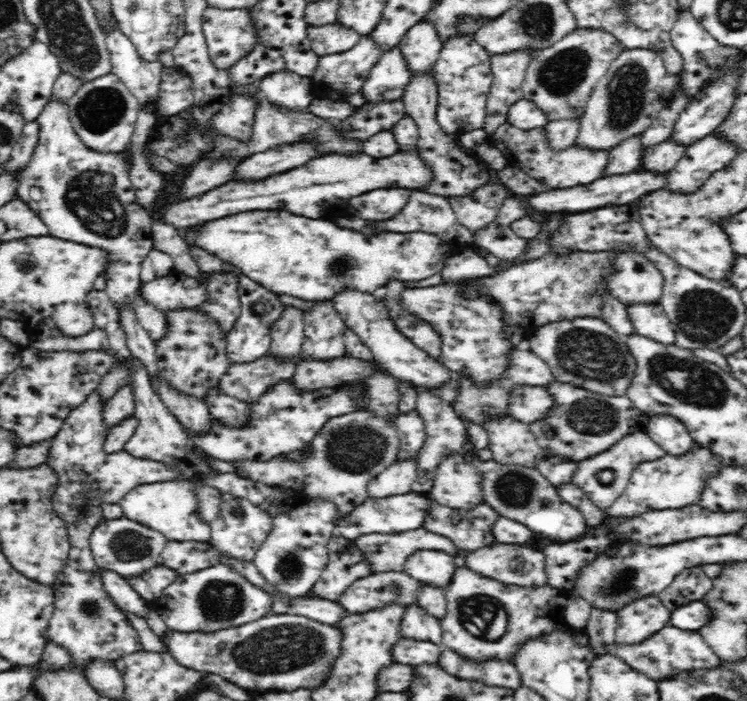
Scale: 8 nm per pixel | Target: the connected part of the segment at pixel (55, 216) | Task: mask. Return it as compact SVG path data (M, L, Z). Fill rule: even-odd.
M54 95L47 100L37 122L41 124L39 141L33 157L21 172L15 199L24 201L42 219L50 236L84 246L104 247L110 252L111 264L105 266L107 284L104 291L118 311L122 306L133 306L136 290L143 284L140 278L141 264L153 249L151 228L154 222L148 211L136 200L128 162L121 153L102 153L88 147L73 129L69 104Z

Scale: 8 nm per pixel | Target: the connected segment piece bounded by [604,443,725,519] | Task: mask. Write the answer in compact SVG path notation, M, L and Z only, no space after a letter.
M695 443L692 450L686 454L665 454L659 460L638 466L632 473L632 478L630 478L622 498L614 501L614 506L610 506L604 512L608 514L608 518L622 519L623 517L641 516L651 511L698 505L706 482L718 474L724 466L721 456L712 447L706 447L700 443Z

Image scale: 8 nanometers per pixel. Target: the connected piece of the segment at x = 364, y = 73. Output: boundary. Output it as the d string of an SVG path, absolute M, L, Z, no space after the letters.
M368 35L361 36L358 44L352 47L351 50L343 51L339 54L328 54L320 58L316 73L310 77L310 80L319 84L322 92L327 90L324 98L341 101L342 98L361 91L362 85L365 84L370 71L377 64L378 59L382 58L383 54L384 51L372 41L372 37Z

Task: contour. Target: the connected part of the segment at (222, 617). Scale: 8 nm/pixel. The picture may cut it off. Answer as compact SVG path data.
M218 563L202 570L181 574L165 589L166 605L157 610L168 628L182 632L208 632L266 616L272 610L275 598L246 580L234 567Z

